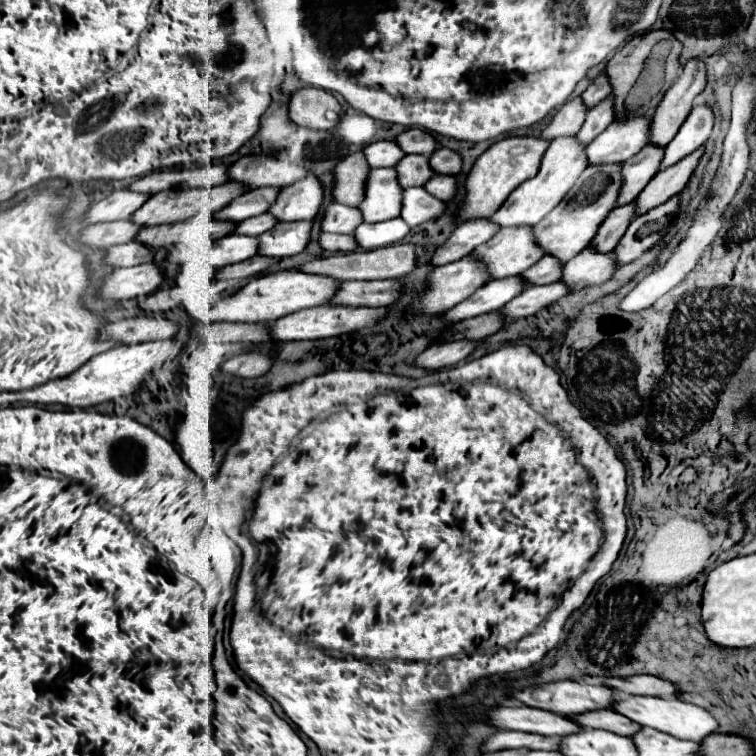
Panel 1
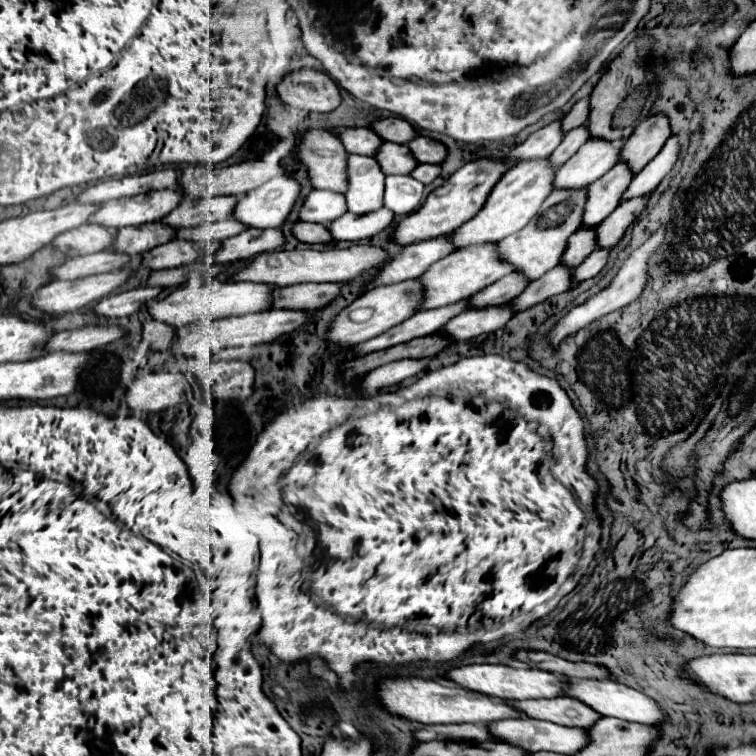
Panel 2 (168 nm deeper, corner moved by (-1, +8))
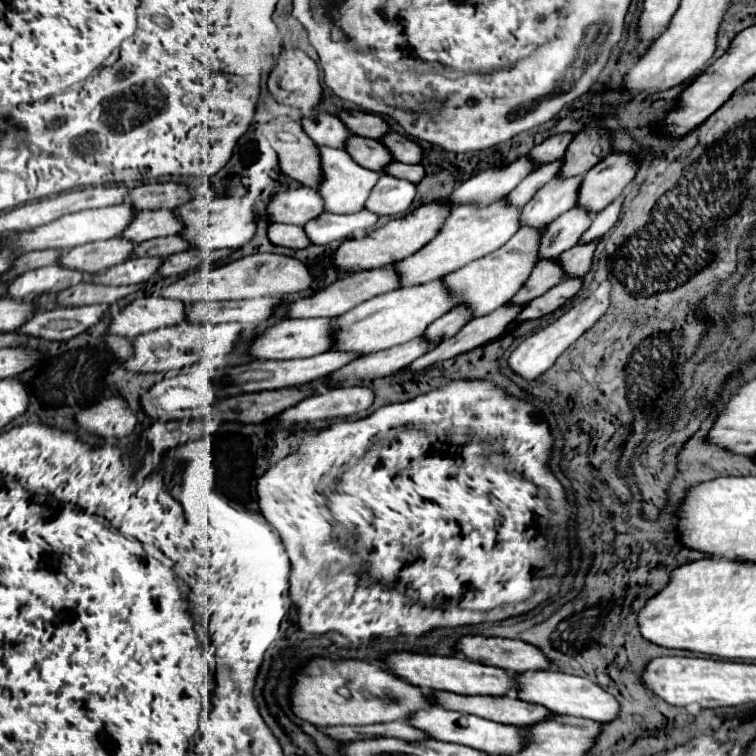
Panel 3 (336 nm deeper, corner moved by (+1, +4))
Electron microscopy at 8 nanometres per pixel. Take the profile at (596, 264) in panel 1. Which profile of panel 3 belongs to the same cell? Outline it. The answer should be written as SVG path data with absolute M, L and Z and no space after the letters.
M508 302L506 306L500 306L498 310L490 312L488 316L474 318L456 336L442 340L434 350L430 350L428 354L424 354L418 360L414 360L408 368L412 372L416 372L416 370L422 370L422 368L438 362L438 360L446 360L446 358L458 356L462 352L474 350L474 348L494 340L496 336L500 336L510 326L512 318L516 318L522 312L522 308L524 306L514 306L514 304Z

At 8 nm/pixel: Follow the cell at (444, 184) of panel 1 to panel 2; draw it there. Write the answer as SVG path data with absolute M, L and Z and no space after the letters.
M418 164L416 170L412 170L410 176L420 180L422 184L430 184L432 180L438 178L438 174L440 174L440 166L436 166L436 164Z

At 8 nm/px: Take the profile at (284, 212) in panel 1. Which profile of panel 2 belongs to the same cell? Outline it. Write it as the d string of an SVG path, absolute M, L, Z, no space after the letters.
M276 176L240 196L230 218L248 228L278 228L298 200L300 184L292 176Z

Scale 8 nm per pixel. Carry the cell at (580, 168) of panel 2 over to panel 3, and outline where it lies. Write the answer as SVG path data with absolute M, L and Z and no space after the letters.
M556 176L554 182L542 186L534 198L522 208L522 226L546 226L578 202L578 190L584 176L574 178L560 178Z

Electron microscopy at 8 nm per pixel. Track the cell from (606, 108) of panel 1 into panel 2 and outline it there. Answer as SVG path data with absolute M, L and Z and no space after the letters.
M580 126L580 128L576 128L576 130L572 130L570 134L564 136L564 140L560 142L560 146L550 154L548 164L556 170L556 168L562 166L568 158L572 158L586 140L588 140L588 128L586 128L586 126Z

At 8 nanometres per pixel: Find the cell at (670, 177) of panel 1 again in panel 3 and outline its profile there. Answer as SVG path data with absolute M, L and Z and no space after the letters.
M600 238L594 242L588 242L588 244L578 244L566 252L562 252L562 256L558 256L560 264L564 266L566 276L584 276L590 270L592 256L594 256L598 242L600 242Z

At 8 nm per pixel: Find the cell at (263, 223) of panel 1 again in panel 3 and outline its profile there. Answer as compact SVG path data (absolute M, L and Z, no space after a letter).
M166 236L166 238L154 238L154 240L146 240L138 246L138 250L134 250L132 258L140 258L140 256L172 256L176 252L188 250L190 244L180 238L180 236Z

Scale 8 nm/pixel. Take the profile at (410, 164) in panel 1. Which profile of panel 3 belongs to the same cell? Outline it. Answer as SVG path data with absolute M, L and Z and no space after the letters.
M350 136L350 142L346 144L346 152L364 168L382 172L394 158L390 150L380 140L370 140L362 136Z

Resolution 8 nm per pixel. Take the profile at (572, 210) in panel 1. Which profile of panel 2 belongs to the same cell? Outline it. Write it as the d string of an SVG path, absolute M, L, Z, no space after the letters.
M586 190L552 192L540 206L536 218L532 218L528 222L528 226L524 226L524 230L520 230L496 244L498 258L502 262L508 262L516 274L522 274L530 282L538 280L542 274L546 274L548 270L552 270L554 266L560 264L560 256L566 248L568 236L572 236L580 226L584 202L586 202Z

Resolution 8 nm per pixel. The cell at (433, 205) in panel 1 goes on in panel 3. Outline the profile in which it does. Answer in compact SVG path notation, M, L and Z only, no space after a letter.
M382 174L374 186L366 208L378 216L404 216L410 212L416 196L416 186L390 174Z

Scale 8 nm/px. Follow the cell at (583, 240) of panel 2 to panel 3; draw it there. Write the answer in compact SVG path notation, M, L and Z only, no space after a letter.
M542 258L538 262L538 266L532 270L526 286L522 286L522 290L514 296L512 302L514 304L528 304L530 300L542 296L552 286L562 282L564 280L564 268L558 264L560 264L558 258Z

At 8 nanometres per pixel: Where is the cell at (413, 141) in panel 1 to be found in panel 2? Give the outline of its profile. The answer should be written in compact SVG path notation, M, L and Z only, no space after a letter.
M382 118L382 120L372 122L370 128L380 138L384 138L388 142L396 142L396 144L408 144L416 136L414 128L402 118Z

